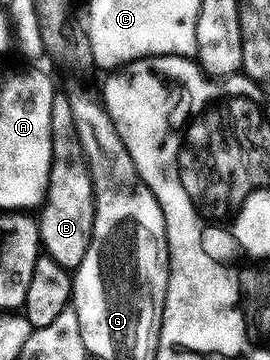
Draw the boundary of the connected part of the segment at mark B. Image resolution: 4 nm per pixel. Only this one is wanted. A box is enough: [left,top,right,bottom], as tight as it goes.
[38,94,96,270]

